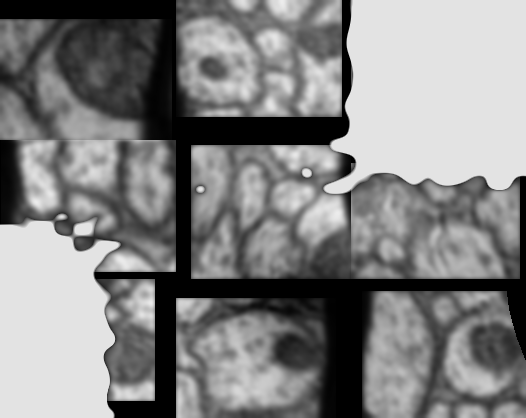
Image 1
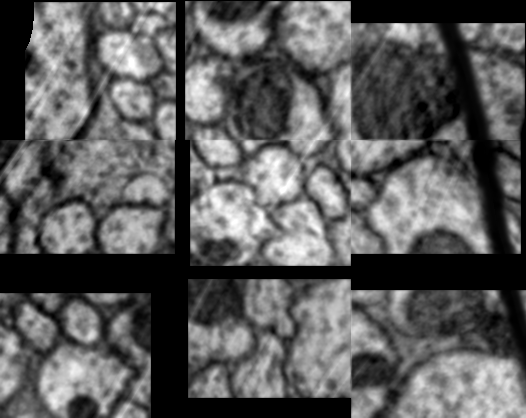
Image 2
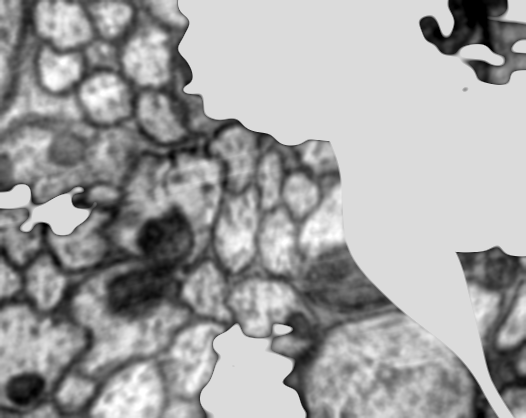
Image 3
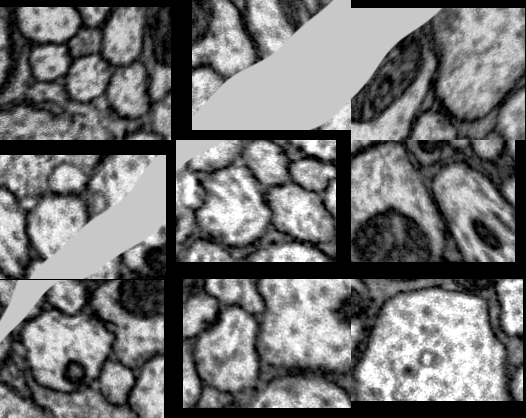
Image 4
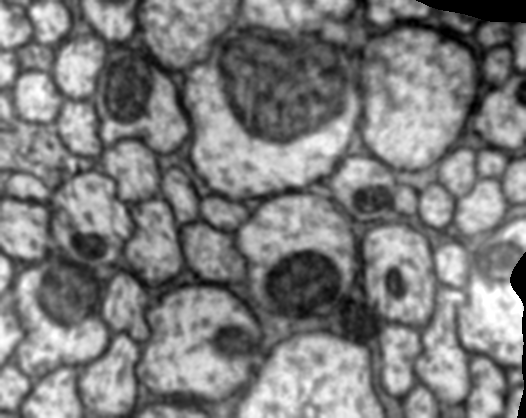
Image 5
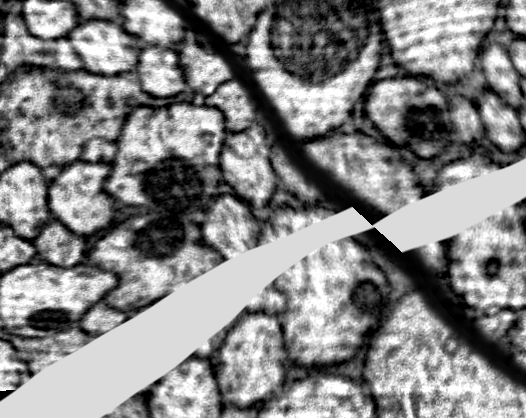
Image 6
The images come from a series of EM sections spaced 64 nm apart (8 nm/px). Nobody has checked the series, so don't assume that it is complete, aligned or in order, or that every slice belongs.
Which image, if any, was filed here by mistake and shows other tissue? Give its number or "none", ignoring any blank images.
none

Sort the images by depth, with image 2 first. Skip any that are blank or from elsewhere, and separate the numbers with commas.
2, 5, 4, 1, 3, 6

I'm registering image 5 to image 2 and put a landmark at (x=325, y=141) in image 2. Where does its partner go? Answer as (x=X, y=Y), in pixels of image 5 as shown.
(x=179, y=143)

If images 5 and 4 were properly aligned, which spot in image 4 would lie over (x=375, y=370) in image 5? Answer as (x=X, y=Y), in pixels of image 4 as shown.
(x=492, y=316)

